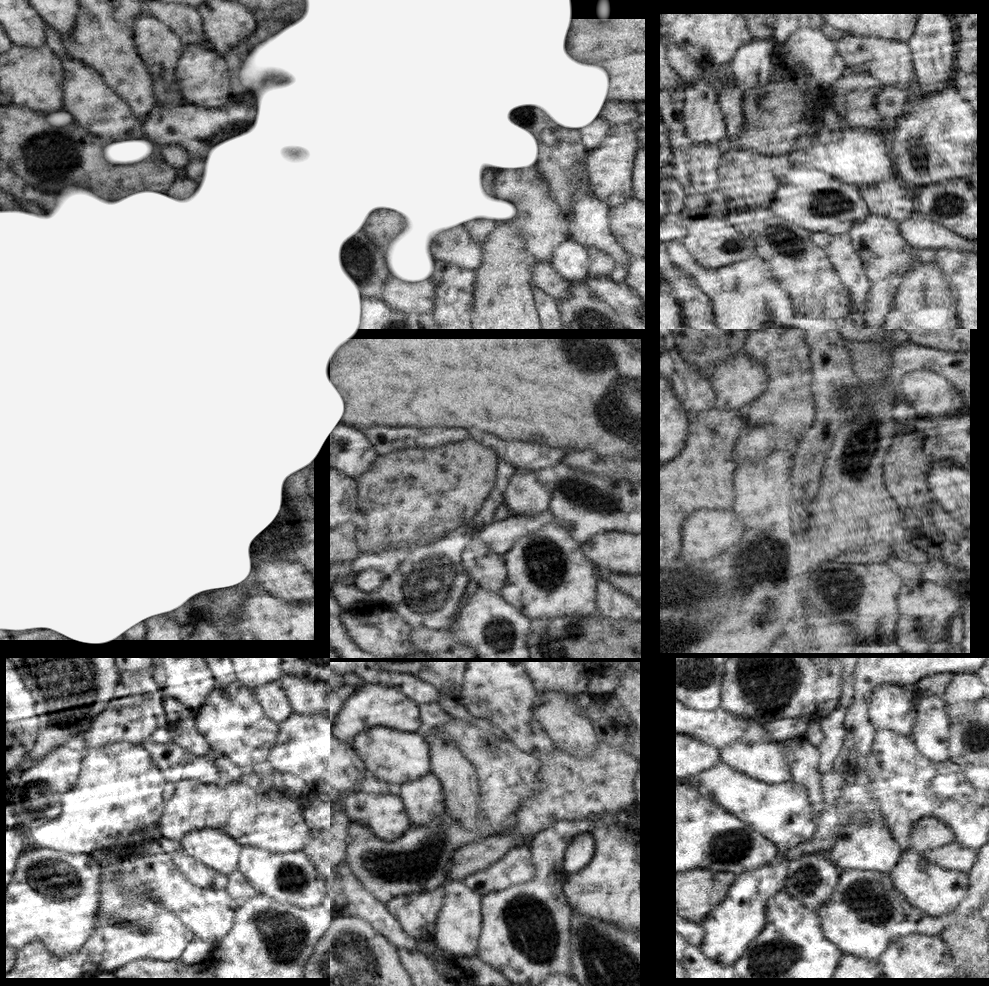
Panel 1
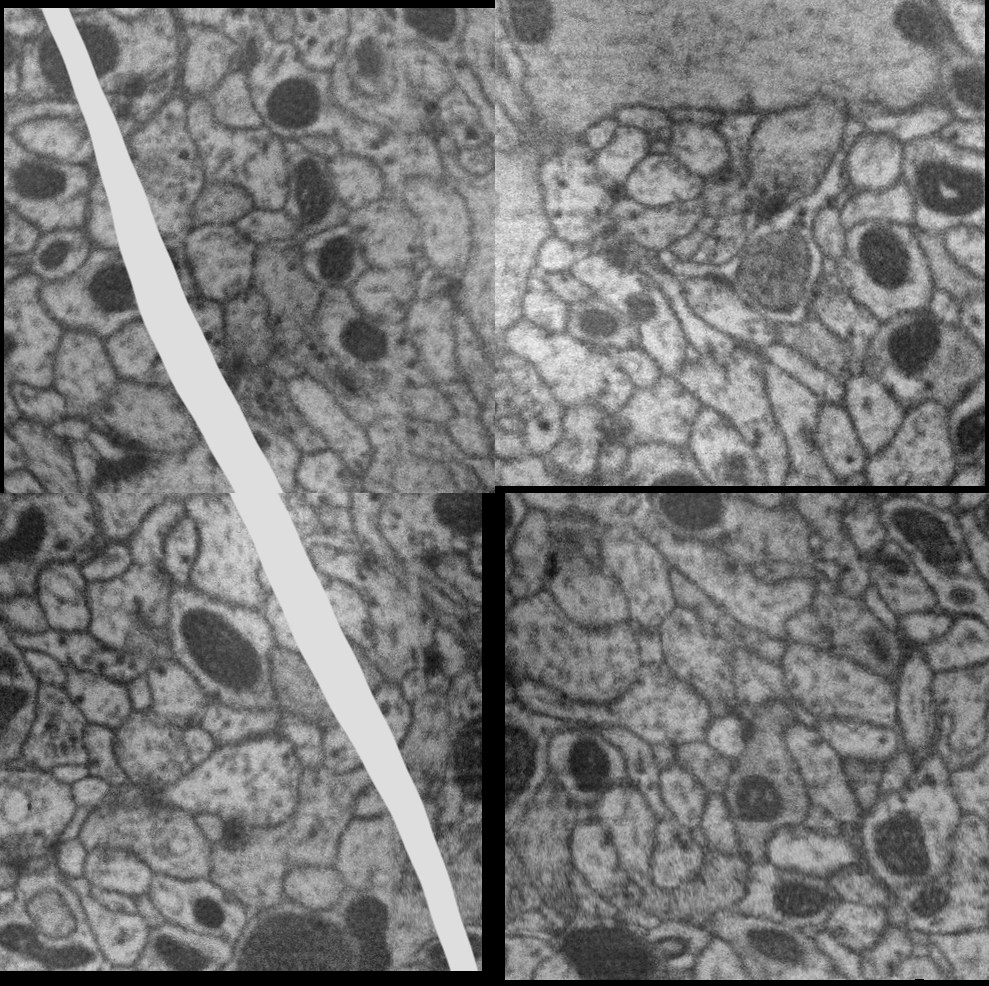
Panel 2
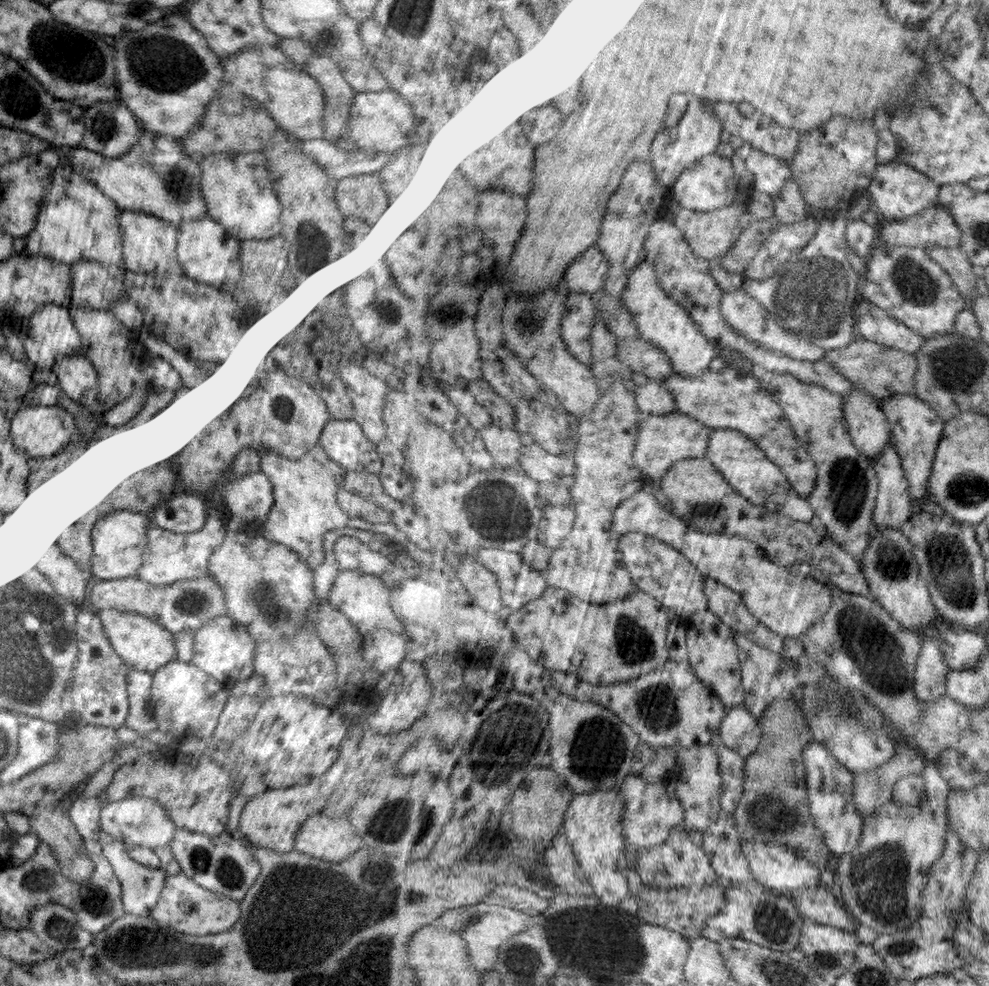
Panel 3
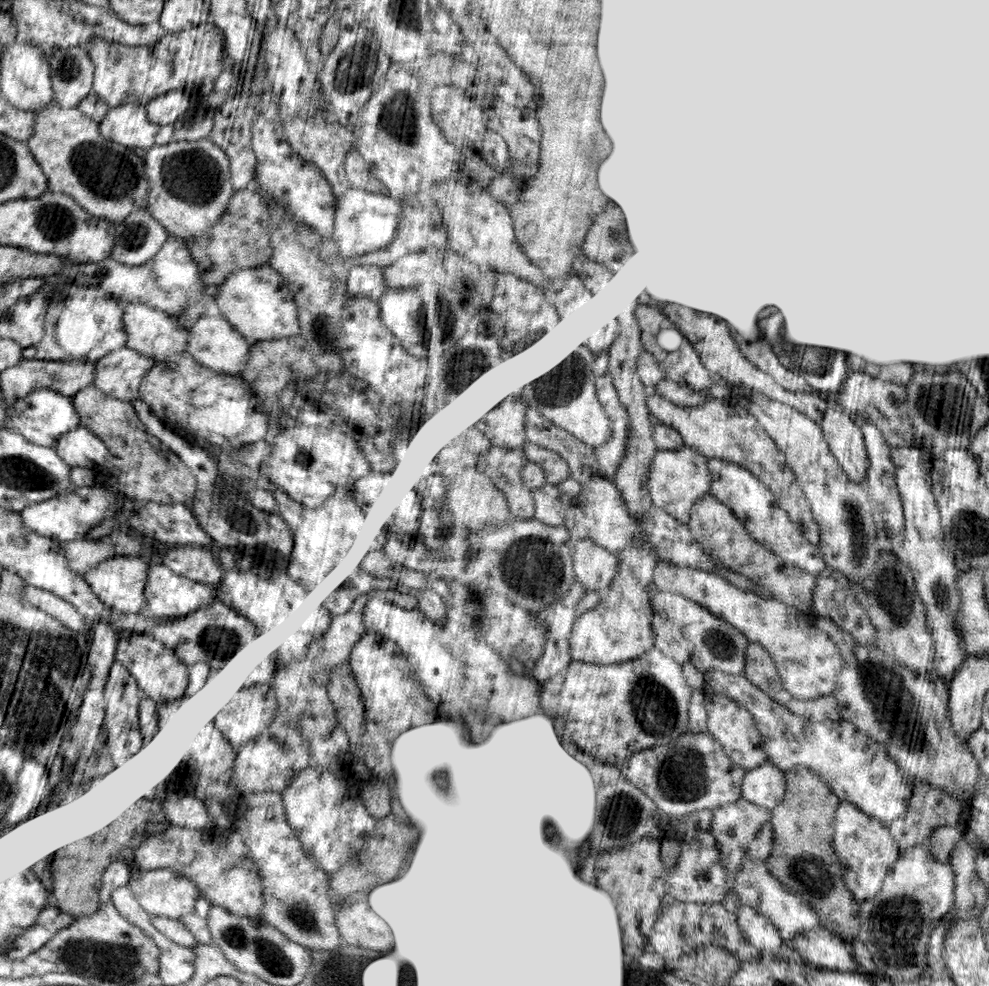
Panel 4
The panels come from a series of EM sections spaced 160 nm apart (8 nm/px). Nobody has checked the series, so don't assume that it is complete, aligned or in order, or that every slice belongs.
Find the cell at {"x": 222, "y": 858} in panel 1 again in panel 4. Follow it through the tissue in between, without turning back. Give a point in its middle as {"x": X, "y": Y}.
{"x": 163, "y": 894}

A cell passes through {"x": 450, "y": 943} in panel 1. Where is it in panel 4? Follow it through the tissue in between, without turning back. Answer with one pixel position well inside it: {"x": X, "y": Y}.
{"x": 118, "y": 582}

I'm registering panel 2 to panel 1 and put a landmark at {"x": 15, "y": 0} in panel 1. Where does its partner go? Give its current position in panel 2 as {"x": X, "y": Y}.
{"x": 664, "y": 340}

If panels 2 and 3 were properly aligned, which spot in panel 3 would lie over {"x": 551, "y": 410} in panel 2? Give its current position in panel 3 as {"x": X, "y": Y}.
{"x": 569, "y": 434}

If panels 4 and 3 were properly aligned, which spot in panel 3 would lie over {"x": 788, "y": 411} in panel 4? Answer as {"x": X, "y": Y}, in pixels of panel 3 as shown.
{"x": 797, "y": 377}

